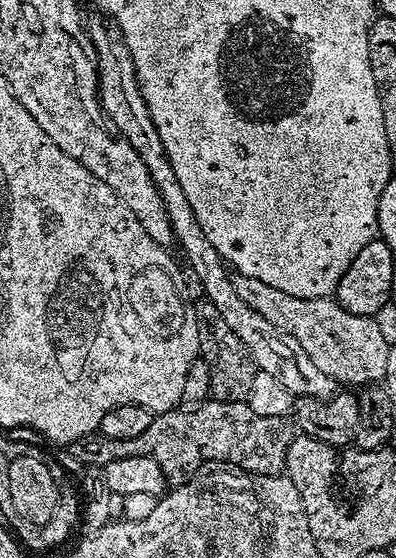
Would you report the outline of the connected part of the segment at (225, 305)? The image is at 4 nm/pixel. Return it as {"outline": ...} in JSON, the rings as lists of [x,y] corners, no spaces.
{"outline":[[[107,21],[104,22],[87,23],[86,26],[86,34],[90,39],[90,46],[92,42],[91,49],[94,51],[97,95],[100,105],[113,129],[130,143],[142,158],[142,162],[146,164],[151,179],[154,180],[154,184],[162,196],[163,206],[166,208],[168,219],[171,222],[173,237],[177,245],[180,244],[184,250],[187,262],[197,280],[202,284],[205,299],[214,304],[218,312],[225,317],[226,324],[237,334],[238,340],[242,340],[242,344],[246,344],[246,348],[250,348],[250,356],[254,356],[257,370],[270,372],[270,376],[275,376],[293,396],[332,397],[337,393],[338,383],[330,376],[326,376],[326,372],[318,369],[318,364],[314,364],[314,360],[310,360],[310,356],[306,354],[306,348],[302,348],[302,344],[298,344],[298,340],[294,340],[292,334],[282,332],[274,324],[270,324],[270,320],[266,320],[266,316],[254,312],[254,308],[250,308],[250,304],[246,304],[246,300],[242,300],[242,296],[238,296],[227,265],[217,249],[207,239],[205,232],[202,231],[202,226],[198,224],[194,210],[186,199],[182,184],[178,182],[169,157],[166,156],[166,150],[162,147],[161,137],[154,128],[153,117],[150,116],[145,97],[142,96],[140,85],[137,82],[133,57],[130,56],[124,39],[113,33]]]}

